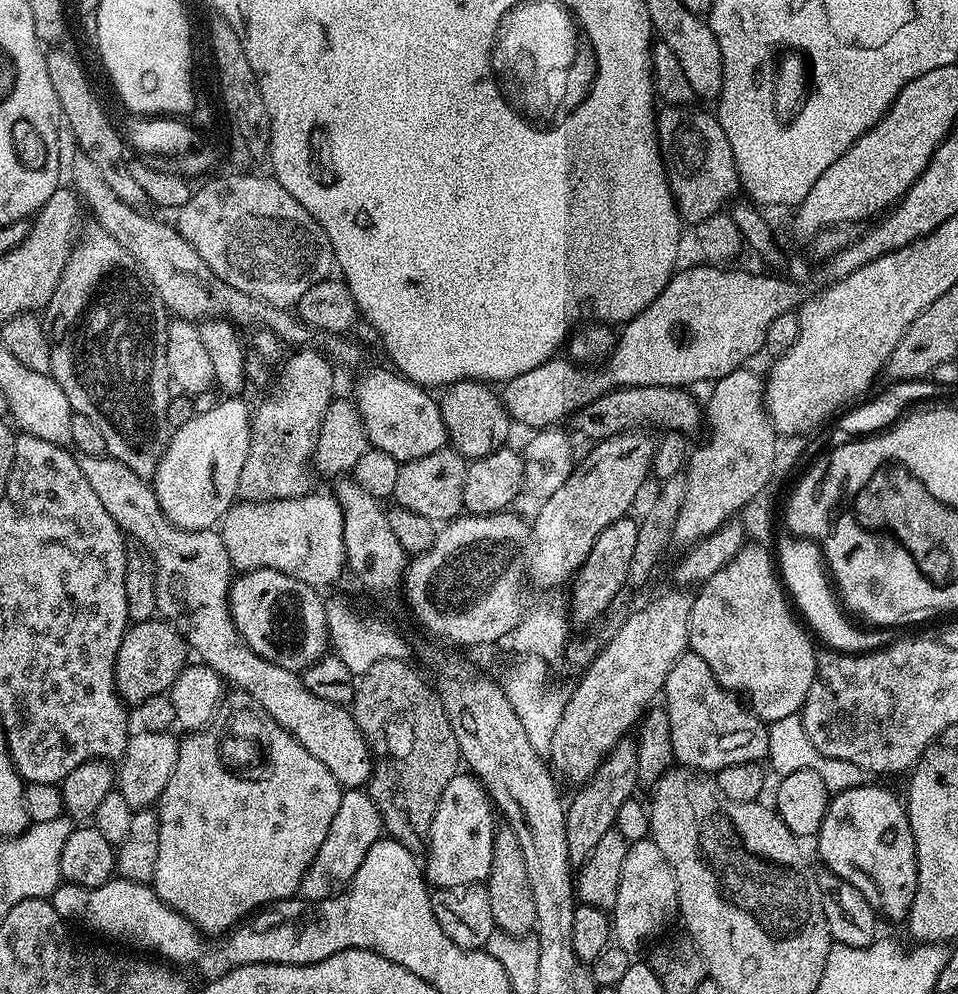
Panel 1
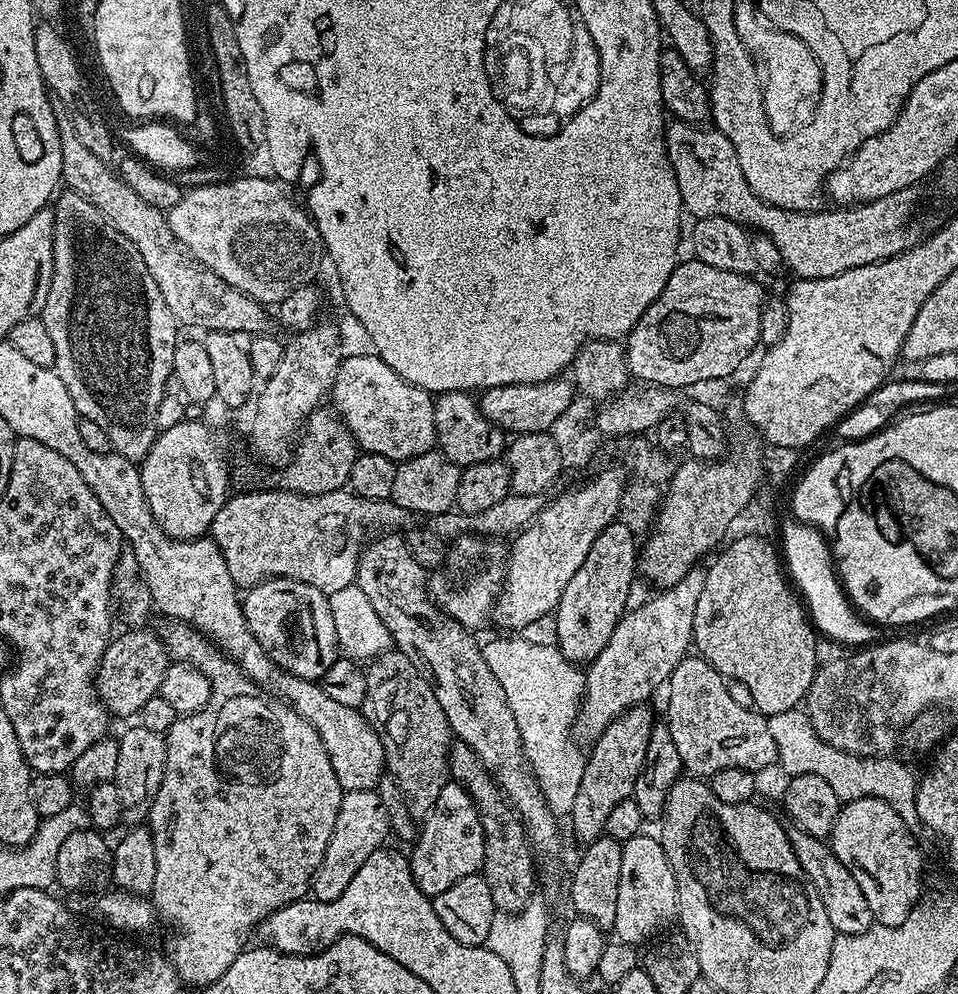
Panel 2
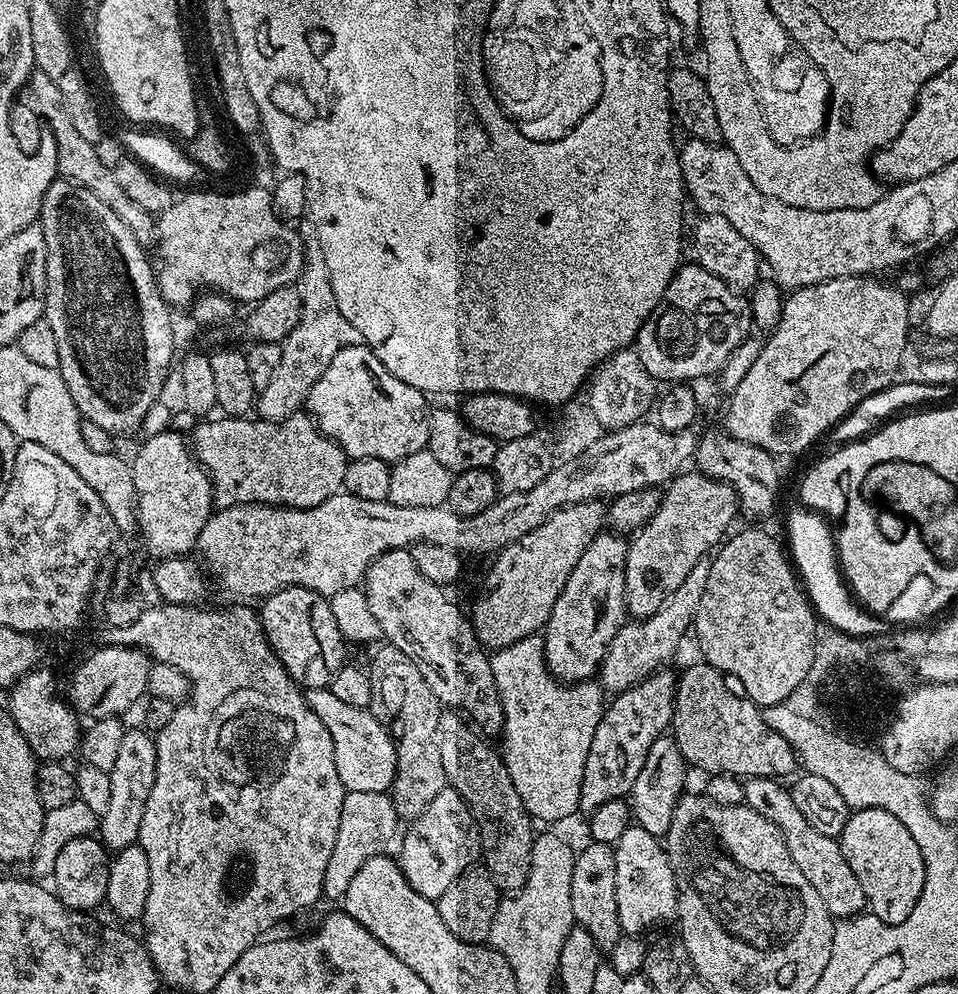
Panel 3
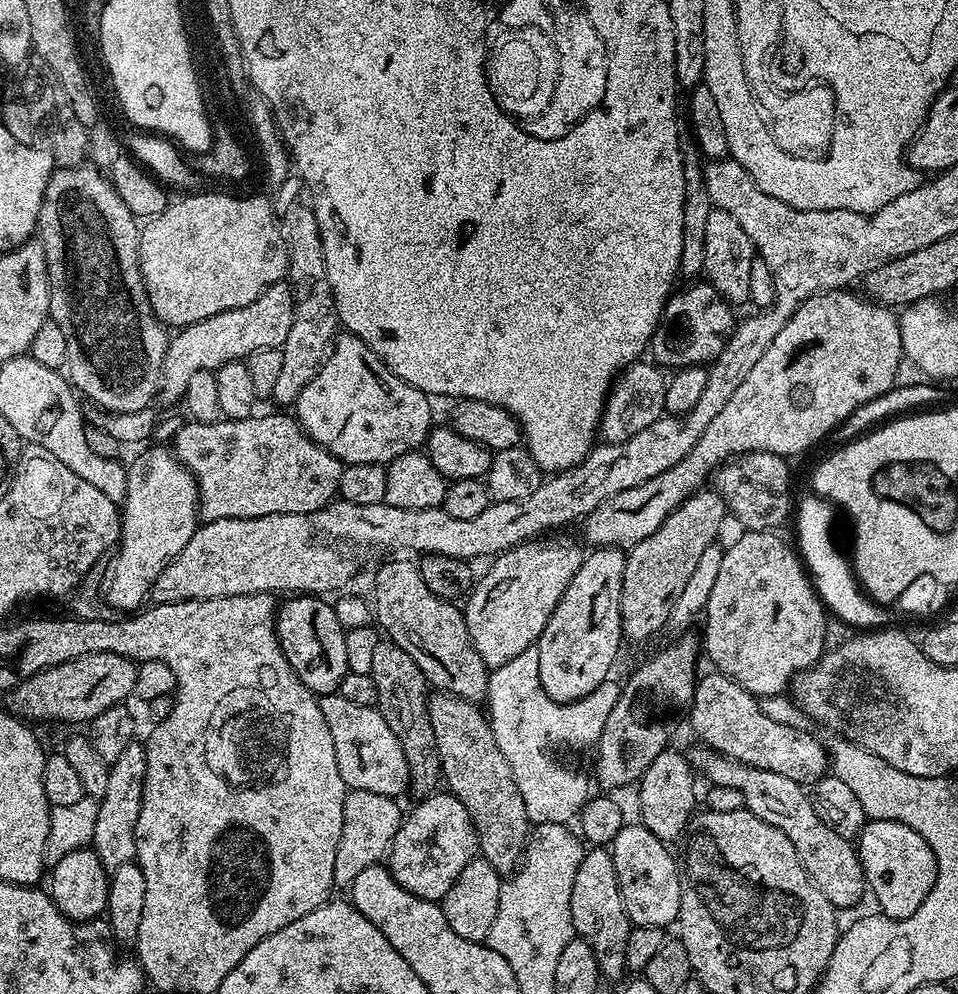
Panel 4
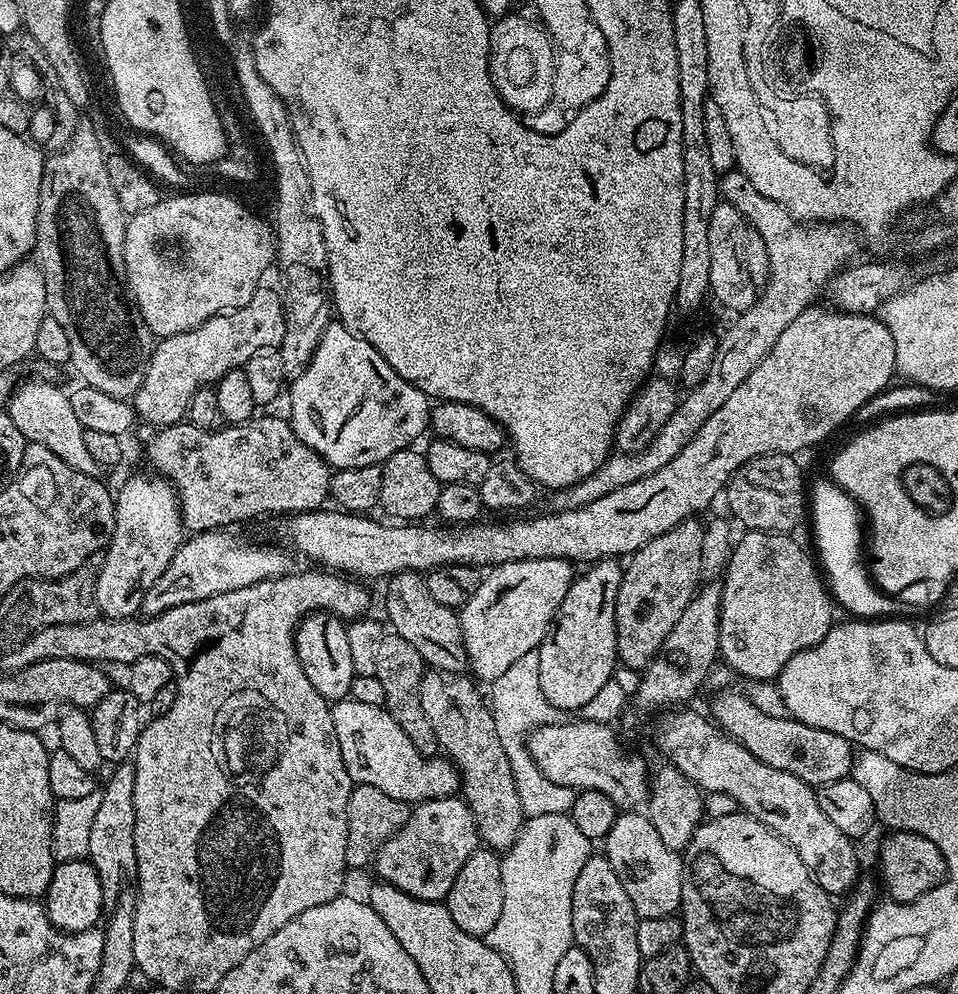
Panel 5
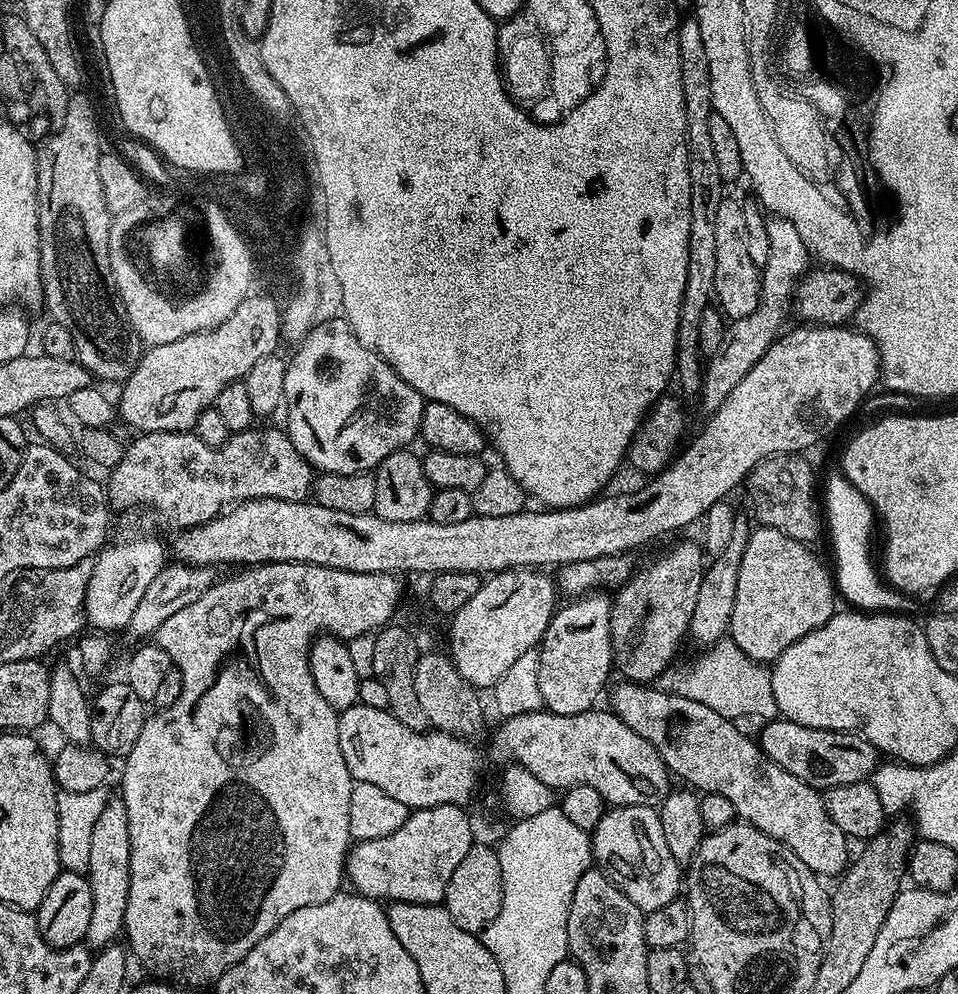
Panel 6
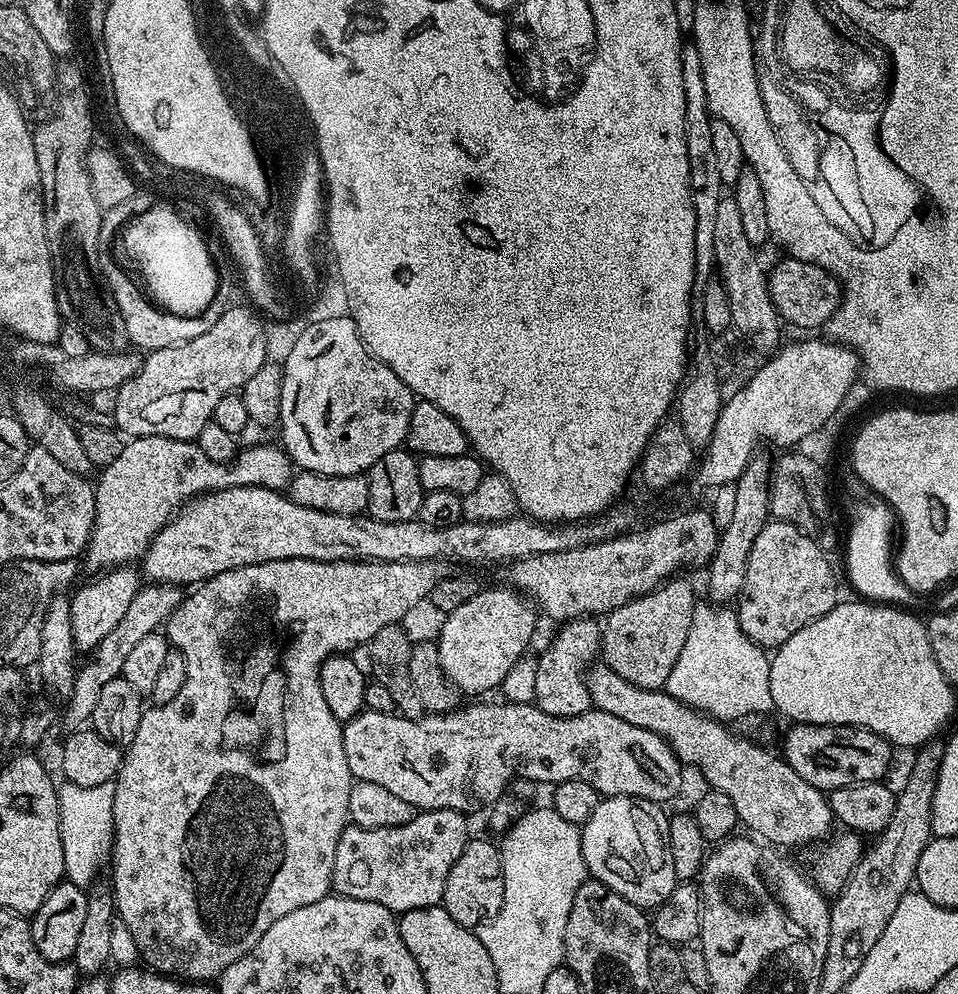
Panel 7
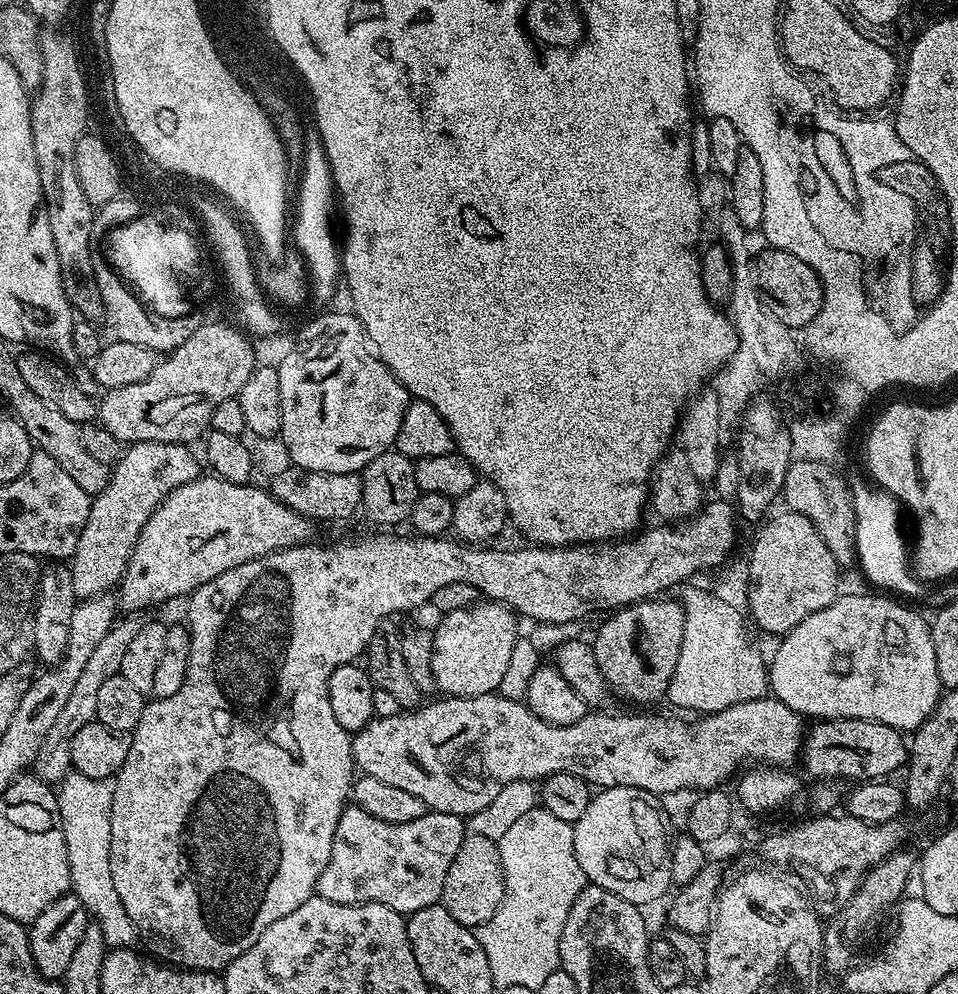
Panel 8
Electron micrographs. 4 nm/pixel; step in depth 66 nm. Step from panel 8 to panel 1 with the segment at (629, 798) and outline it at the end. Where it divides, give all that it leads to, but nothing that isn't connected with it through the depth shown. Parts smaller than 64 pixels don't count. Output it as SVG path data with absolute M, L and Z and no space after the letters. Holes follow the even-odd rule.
M651 838L629 843L626 862L622 862L622 878L618 882L618 898L610 909L615 947L636 954L643 944L651 945L677 916L676 879L662 850L658 850Z

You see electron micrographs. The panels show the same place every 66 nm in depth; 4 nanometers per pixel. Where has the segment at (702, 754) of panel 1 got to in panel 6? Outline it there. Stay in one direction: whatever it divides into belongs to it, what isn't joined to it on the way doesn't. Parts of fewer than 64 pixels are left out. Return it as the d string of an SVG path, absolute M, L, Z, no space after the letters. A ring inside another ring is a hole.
M773 718L761 728L760 749L782 770L817 790L867 781L878 767L876 747L856 732L811 728L783 718Z

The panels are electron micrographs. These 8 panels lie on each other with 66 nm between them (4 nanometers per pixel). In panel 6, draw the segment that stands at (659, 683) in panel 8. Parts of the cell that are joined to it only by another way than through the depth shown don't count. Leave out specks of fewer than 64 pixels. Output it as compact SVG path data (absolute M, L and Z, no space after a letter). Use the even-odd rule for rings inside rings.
M684 540L666 549L645 568L637 567L611 597L612 662L625 681L656 682L664 671L669 671L668 663L675 658L684 636L686 640L689 635L688 626L694 614L694 602L698 602L698 586L702 586L705 567L703 547L697 541L695 544L692 540Z

